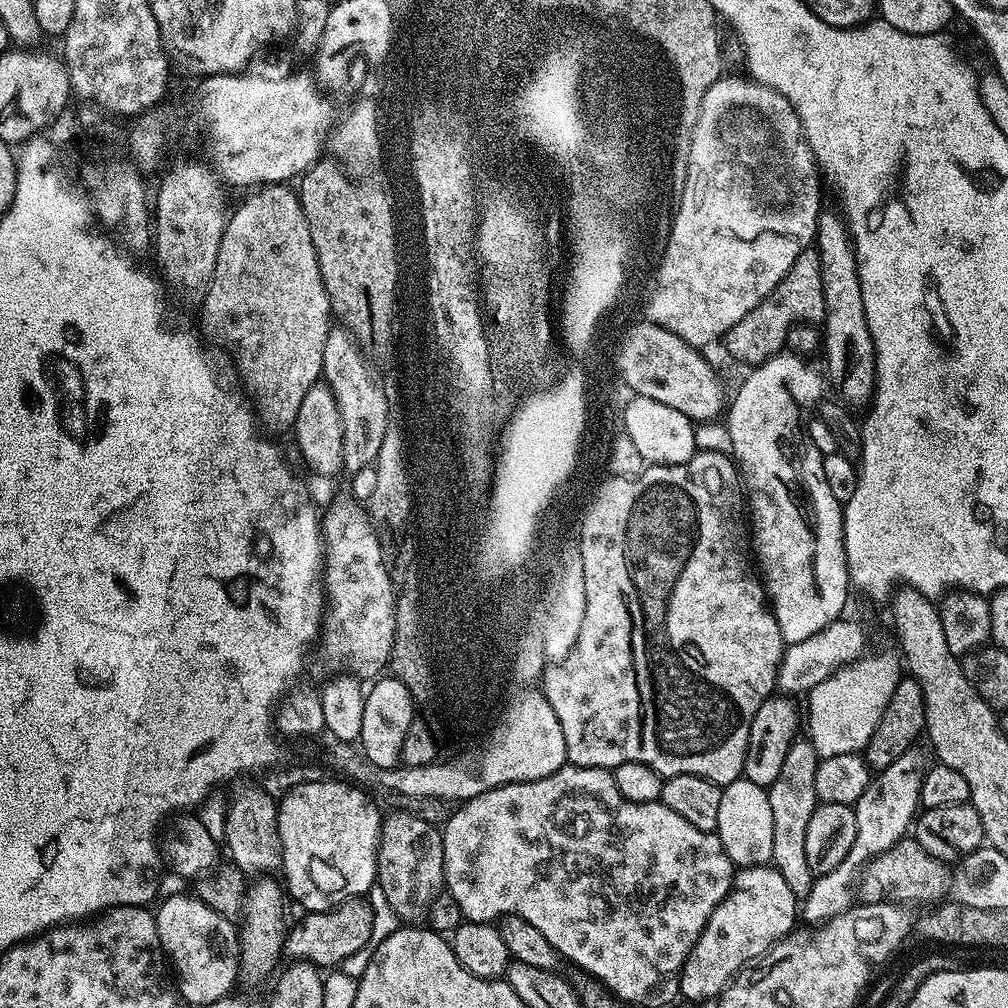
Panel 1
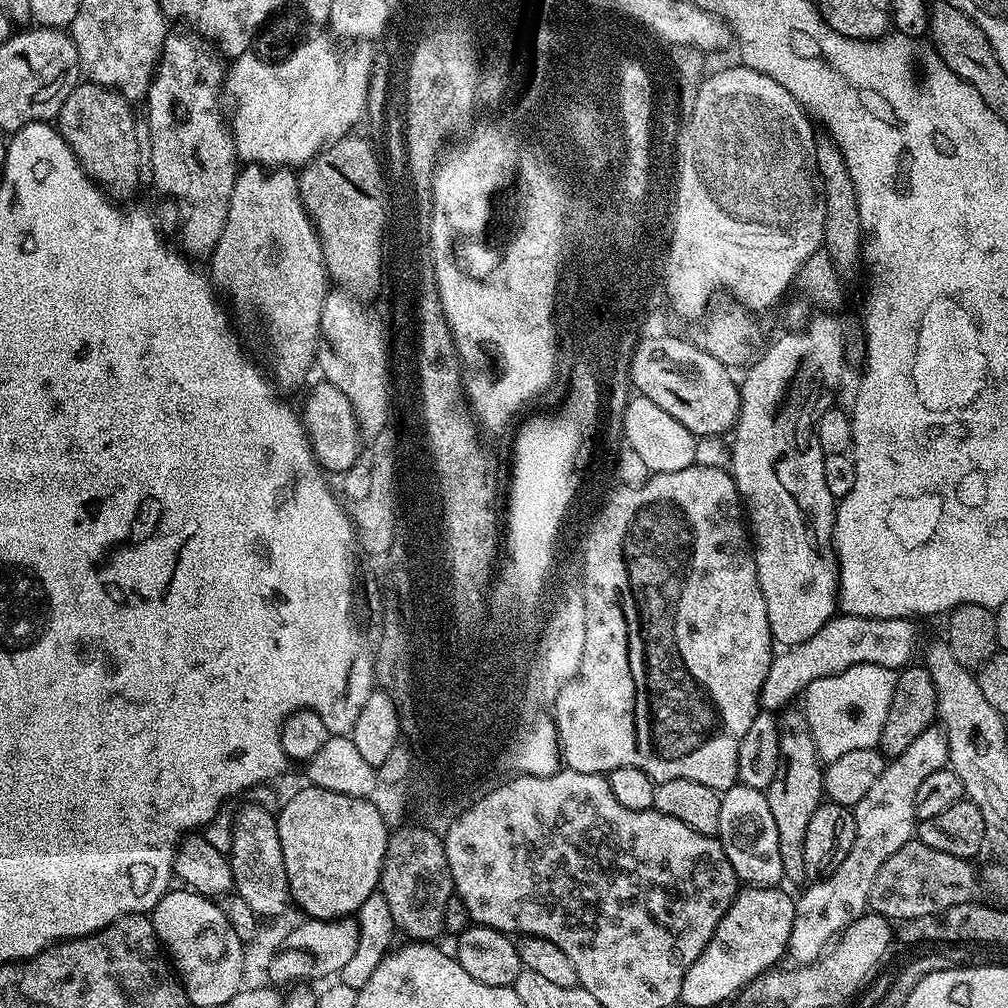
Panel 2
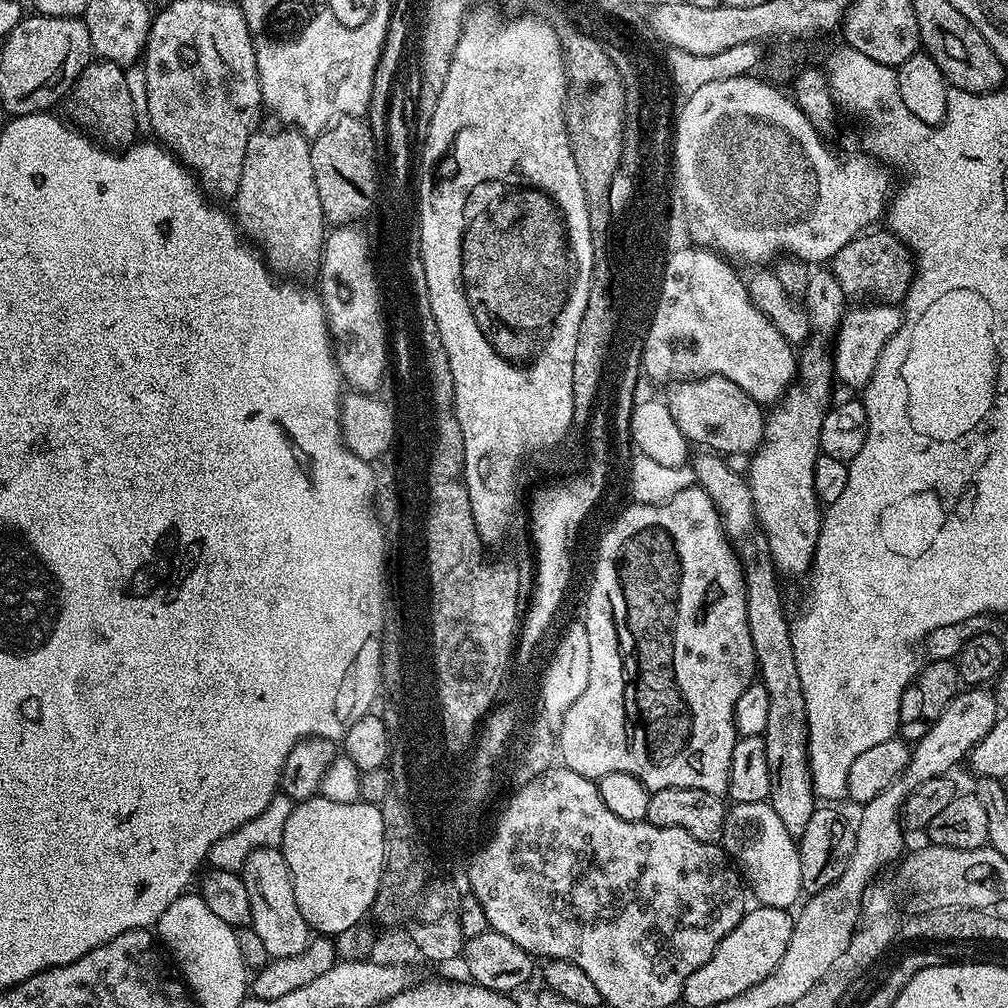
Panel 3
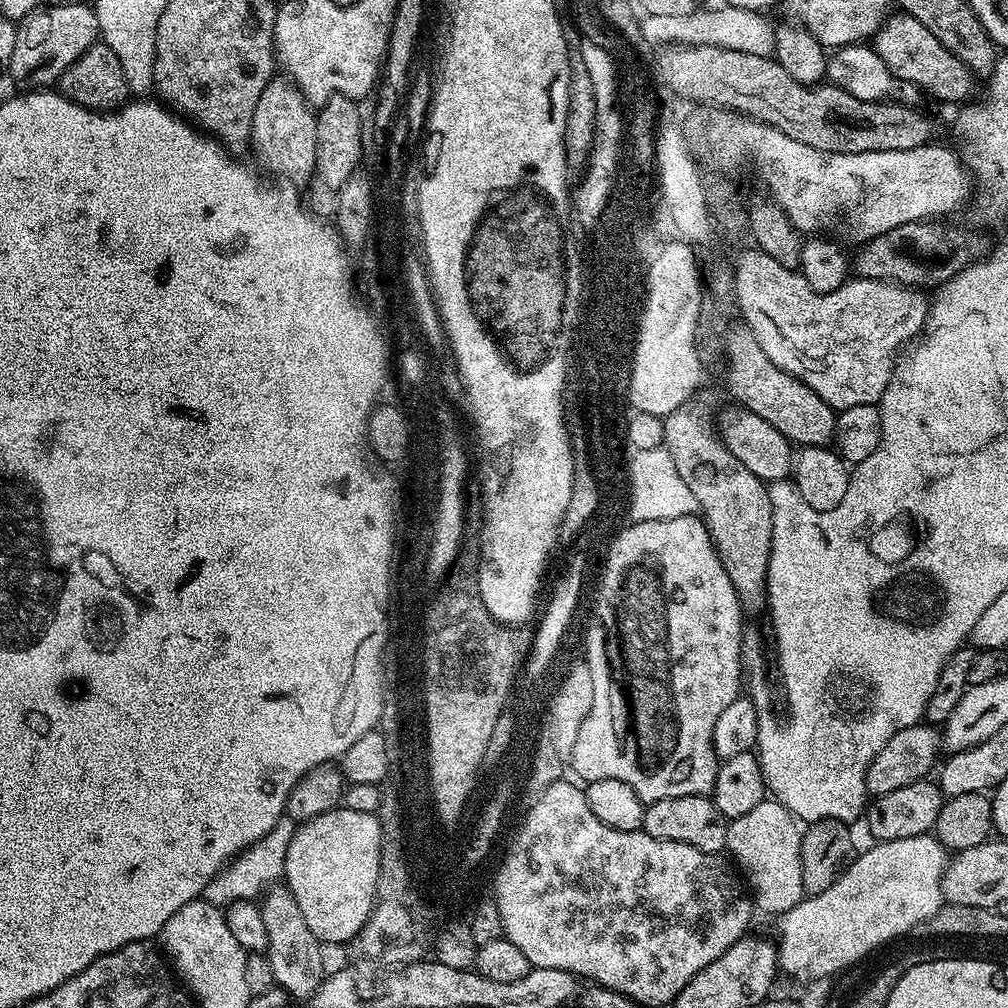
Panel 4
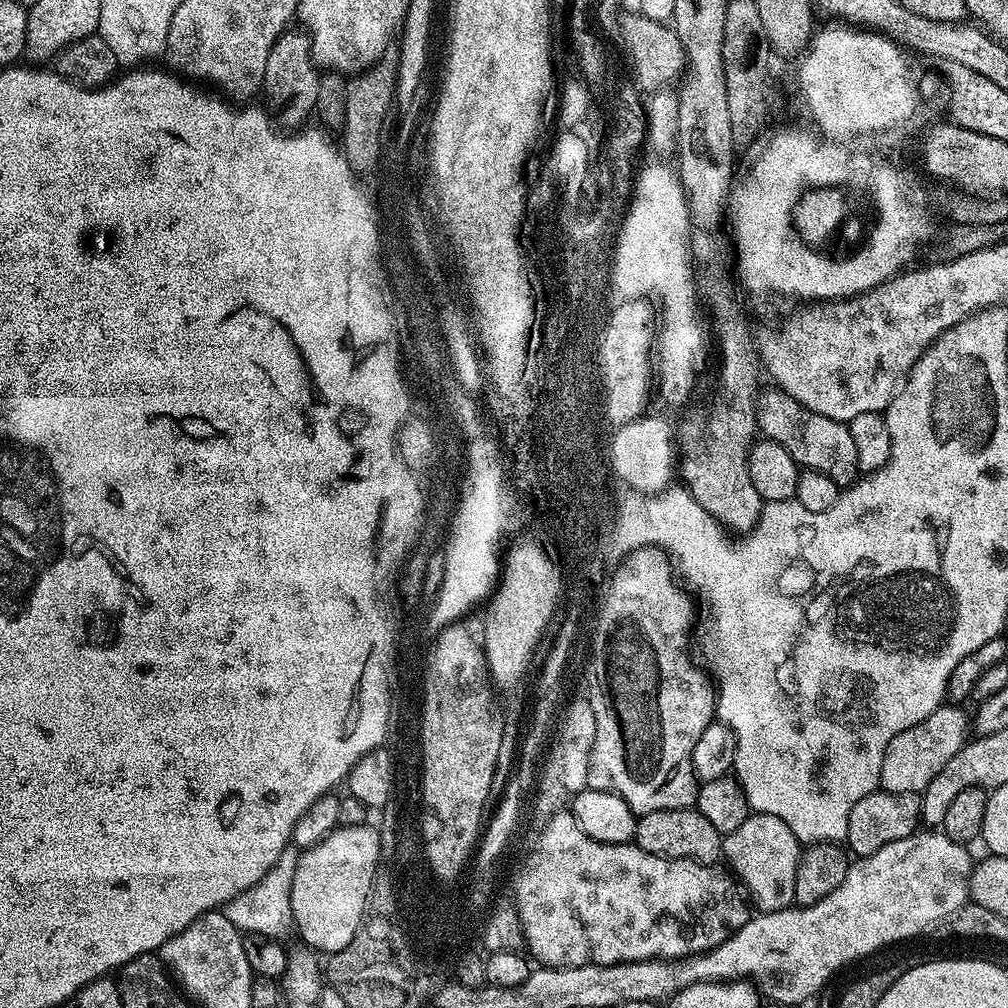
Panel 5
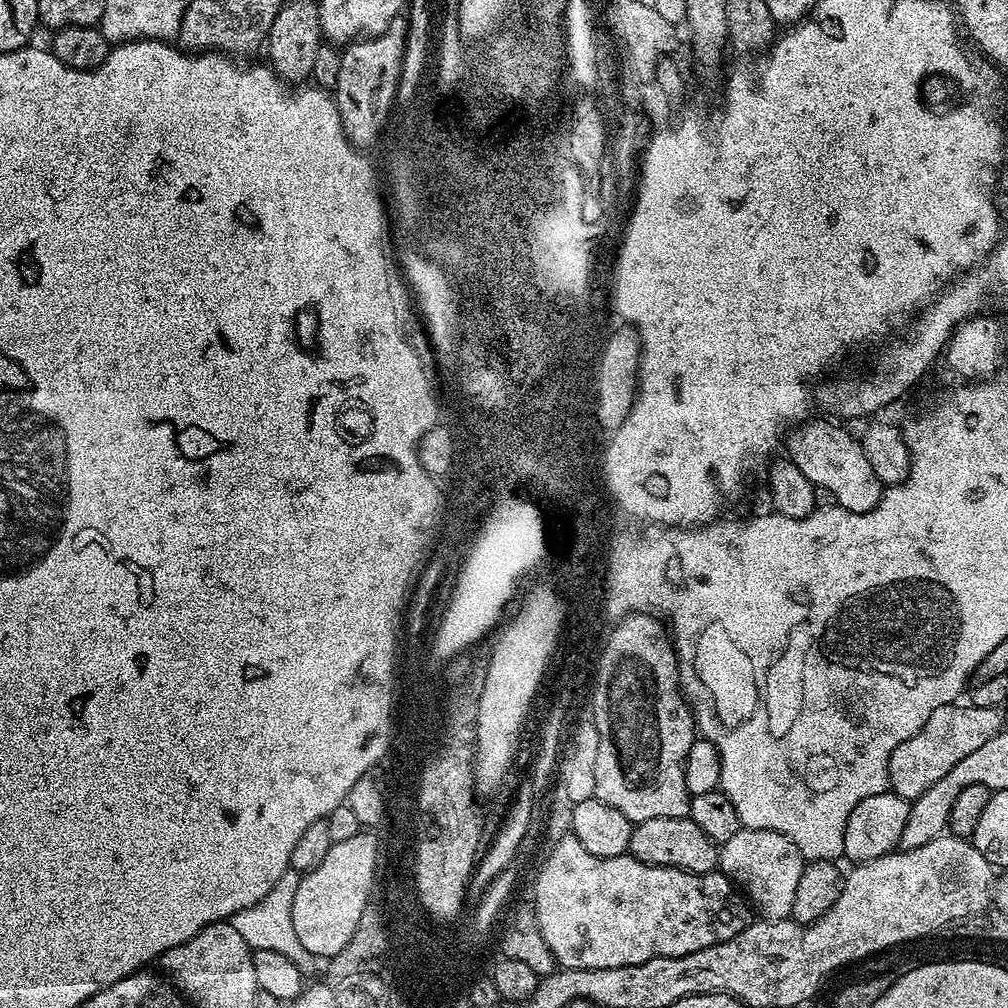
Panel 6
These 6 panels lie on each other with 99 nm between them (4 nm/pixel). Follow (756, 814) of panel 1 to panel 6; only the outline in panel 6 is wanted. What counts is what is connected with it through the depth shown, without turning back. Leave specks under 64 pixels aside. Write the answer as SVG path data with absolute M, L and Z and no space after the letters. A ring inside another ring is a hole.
M741 826L738 834L734 834L734 838L719 845L719 850L719 871L742 889L751 907L755 911L757 908L763 919L786 920L791 917L794 893L798 891L798 878L802 878L806 861L801 856L798 846L794 846L790 838L774 830L758 830Z

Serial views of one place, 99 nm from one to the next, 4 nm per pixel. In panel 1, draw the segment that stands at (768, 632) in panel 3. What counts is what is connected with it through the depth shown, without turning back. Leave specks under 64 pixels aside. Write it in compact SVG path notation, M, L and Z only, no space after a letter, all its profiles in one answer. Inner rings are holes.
M808 738L797 739L790 746L786 759L782 761L778 778L767 789L770 810L774 814L774 848L770 864L778 870L778 874L782 874L786 886L790 886L790 890L798 898L810 894L814 879L810 862L806 862L806 826L810 826L810 814L814 814L818 803L814 790L814 774L820 762L821 757L816 754L815 743Z

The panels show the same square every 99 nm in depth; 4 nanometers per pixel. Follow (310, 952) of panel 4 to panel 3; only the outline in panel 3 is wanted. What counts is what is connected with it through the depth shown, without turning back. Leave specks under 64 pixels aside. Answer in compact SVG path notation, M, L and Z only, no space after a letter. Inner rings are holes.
M279 847L257 849L246 858L242 875L246 882L246 890L250 893L250 914L252 915L250 927L258 934L258 938L262 938L269 957L272 960L288 960L292 956L305 952L310 939L310 929L306 918L302 918L302 910L298 910L298 898L294 898L294 882L290 878L290 866L286 866L284 853Z

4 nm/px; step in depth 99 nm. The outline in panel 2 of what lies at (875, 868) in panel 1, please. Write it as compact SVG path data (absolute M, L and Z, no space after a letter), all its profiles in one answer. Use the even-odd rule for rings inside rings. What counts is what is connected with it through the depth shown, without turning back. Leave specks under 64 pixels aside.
M913 838L882 862L882 870L870 886L869 909L889 922L907 920L913 922L929 916L939 916L959 904L969 903L978 892L978 872L972 860L963 860L954 854L942 854L942 850L930 850L918 838Z

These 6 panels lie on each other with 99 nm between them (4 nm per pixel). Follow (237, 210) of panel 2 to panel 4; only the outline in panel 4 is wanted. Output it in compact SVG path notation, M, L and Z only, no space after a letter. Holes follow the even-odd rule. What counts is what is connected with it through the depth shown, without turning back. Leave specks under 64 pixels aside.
M272 79L266 86L266 90L262 90L262 98L258 98L258 106L254 109L250 152L260 159L259 167L265 173L273 172L278 176L276 178L289 176L292 180L304 180L316 171L318 150L316 112L304 99L295 83L291 79L283 79Z

